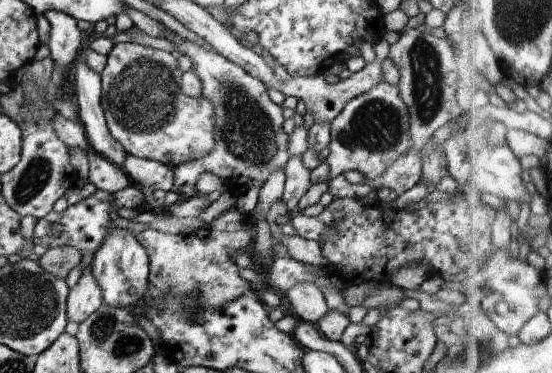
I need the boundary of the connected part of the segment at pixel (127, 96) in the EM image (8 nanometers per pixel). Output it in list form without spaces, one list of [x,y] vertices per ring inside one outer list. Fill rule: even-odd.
[[[115,42],[100,77],[101,100],[106,125],[115,140],[118,140],[129,155],[159,161],[175,168],[183,163],[208,155],[216,143],[216,108],[209,99],[185,96],[181,90],[184,72],[177,65],[177,55],[138,43]]]

